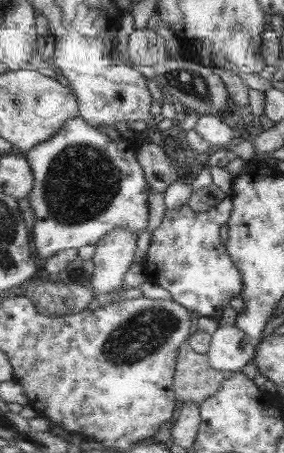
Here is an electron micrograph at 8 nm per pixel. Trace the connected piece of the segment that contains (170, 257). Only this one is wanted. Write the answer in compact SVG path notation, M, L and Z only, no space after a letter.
M232 195L206 212L192 209L190 204L186 203L178 209L166 209L160 226L151 235L151 246L147 253L147 260L143 263L149 281L165 288L171 294L172 300L189 309L195 316L202 315L218 319L220 312L230 305L234 297L243 299L241 293L245 291L244 277L233 262L233 258L230 257L229 250L220 241L222 239L220 231L224 225L229 224L233 211Z

